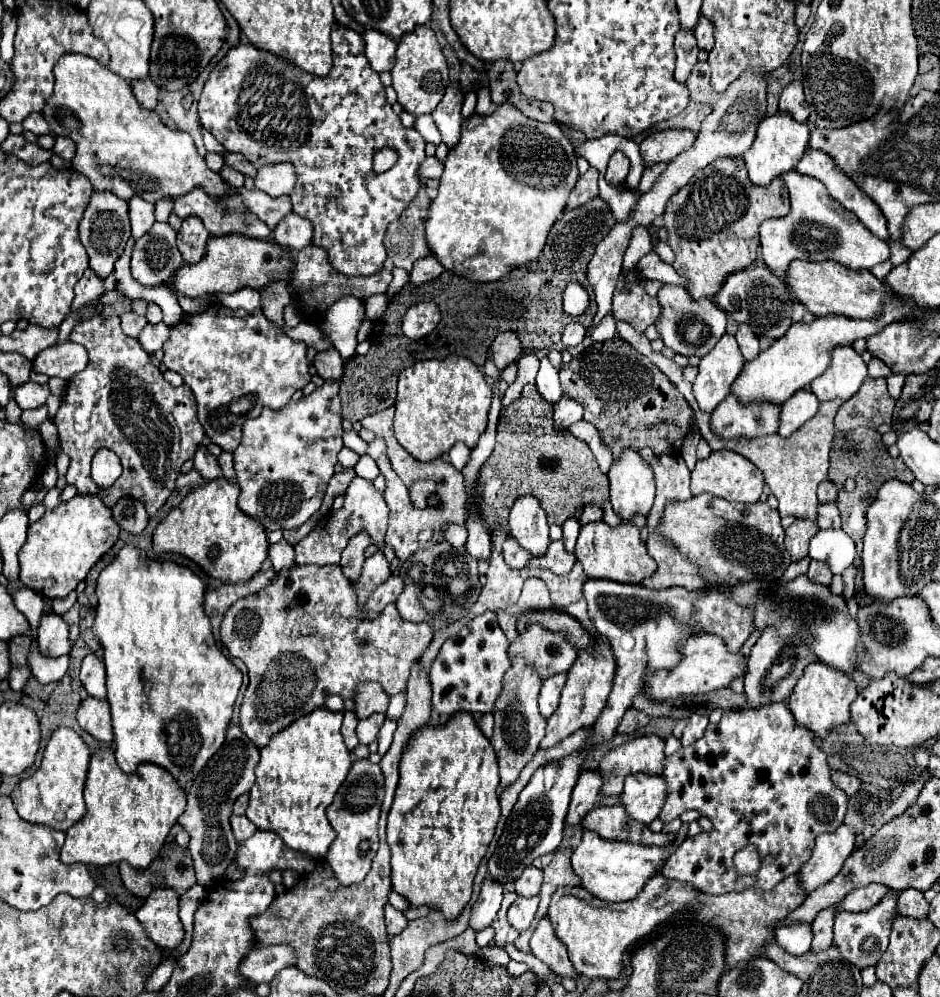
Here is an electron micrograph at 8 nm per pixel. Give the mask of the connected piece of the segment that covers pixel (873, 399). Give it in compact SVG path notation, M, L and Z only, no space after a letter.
M867 378L861 392L841 404L835 416L835 428L847 432L857 426L877 428L881 424L891 424L893 408L895 400L887 392L885 378Z

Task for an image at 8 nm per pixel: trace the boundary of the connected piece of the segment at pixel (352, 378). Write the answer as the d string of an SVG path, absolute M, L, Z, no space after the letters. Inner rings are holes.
M593 198L593 200L589 200L587 204L583 204L579 208L563 212L563 216L553 224L551 236L549 236L543 252L539 254L539 258L535 258L533 262L529 262L529 264L525 264L525 266L521 266L521 268L517 268L513 272L509 272L507 276L503 276L497 282L479 284L479 282L465 280L465 278L461 278L461 276L457 276L453 272L447 272L447 270L439 278L423 282L419 286L407 282L389 300L389 306L383 312L383 316L373 322L373 332L369 336L369 342L371 342L369 352L365 356L353 356L347 362L349 365L345 367L339 390L341 406L343 406L343 418L349 418L351 422L355 422L355 420L363 420L365 416L375 414L375 412L379 412L379 410L383 410L387 406L393 406L395 404L395 394L397 394L397 376L399 376L399 372L413 366L415 362L429 360L429 358L443 360L447 356L457 354L457 356L465 356L465 358L473 360L477 366L483 366L485 360L487 360L487 350L489 350L491 342L501 332L507 332L507 330L515 332L517 338L521 340L523 350L545 350L545 348L553 348L561 340L561 332L565 330L567 324L571 324L571 322L579 322L583 326L591 324L591 318L595 316L595 300L593 300L591 288L587 288L589 298L591 298L589 310L583 316L577 316L577 318L567 316L563 312L563 290L573 280L579 282L579 284L587 284L587 280L585 280L587 260L591 260L591 256L595 254L597 238L603 240L607 230L611 230L611 224L615 224L615 216L611 214L609 206L601 198ZM423 300L433 300L433 302L439 304L441 322L439 322L437 330L423 336L421 340L407 340L405 334L401 332L401 318L403 318L403 314L407 312L407 308L411 304L417 304L417 302L423 302Z

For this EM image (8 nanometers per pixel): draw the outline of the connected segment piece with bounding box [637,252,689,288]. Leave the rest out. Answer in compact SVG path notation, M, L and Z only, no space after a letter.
M649 252L645 254L639 264L637 264L637 270L643 278L647 280L659 280L659 282L665 282L665 284L679 284L679 286L685 286L689 284L689 280L681 274L675 272L675 268L671 264L665 264L655 252Z

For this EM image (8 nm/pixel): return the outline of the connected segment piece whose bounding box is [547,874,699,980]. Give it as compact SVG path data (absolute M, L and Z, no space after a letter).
M655 874L643 886L641 896L629 902L619 902L617 906L605 904L605 908L597 908L577 898L589 894L581 894L579 888L563 886L555 890L547 916L553 924L555 936L567 946L569 960L575 966L577 974L587 978L609 980L621 974L621 956L629 948L629 944L635 944L637 940L651 934L661 922L683 912L685 906L693 906L697 902L697 894L699 892L691 888L691 884L679 884L675 880L667 880L663 874Z

